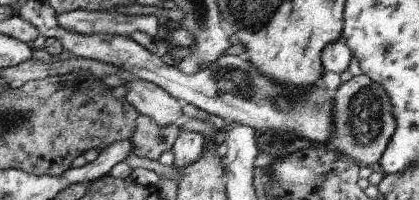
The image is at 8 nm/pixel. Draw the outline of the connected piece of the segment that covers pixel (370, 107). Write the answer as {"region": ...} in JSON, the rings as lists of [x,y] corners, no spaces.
{"region":[[[366,74],[352,76],[342,82],[335,91],[334,110],[332,110],[332,128],[334,136],[328,140],[337,152],[347,155],[359,166],[377,169],[378,160],[394,134],[396,126],[392,118],[390,98],[386,96],[384,88],[370,80]]]}

